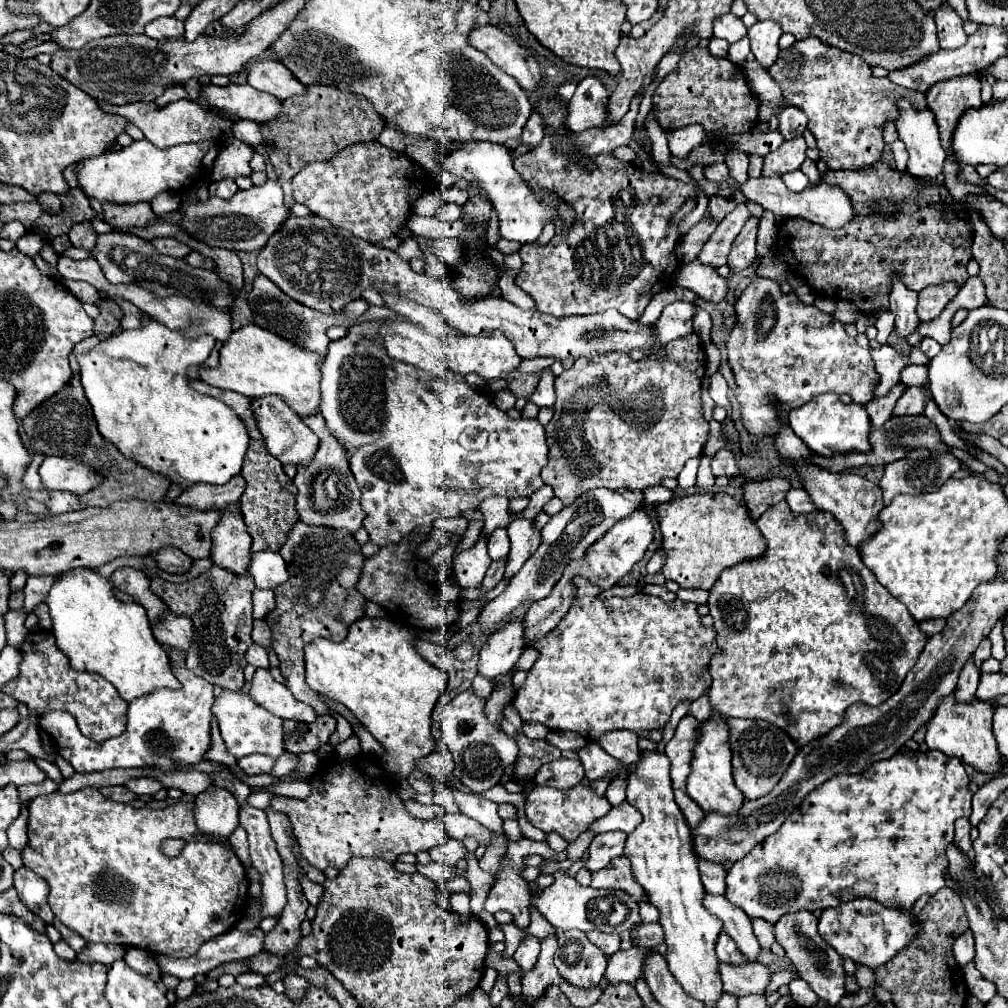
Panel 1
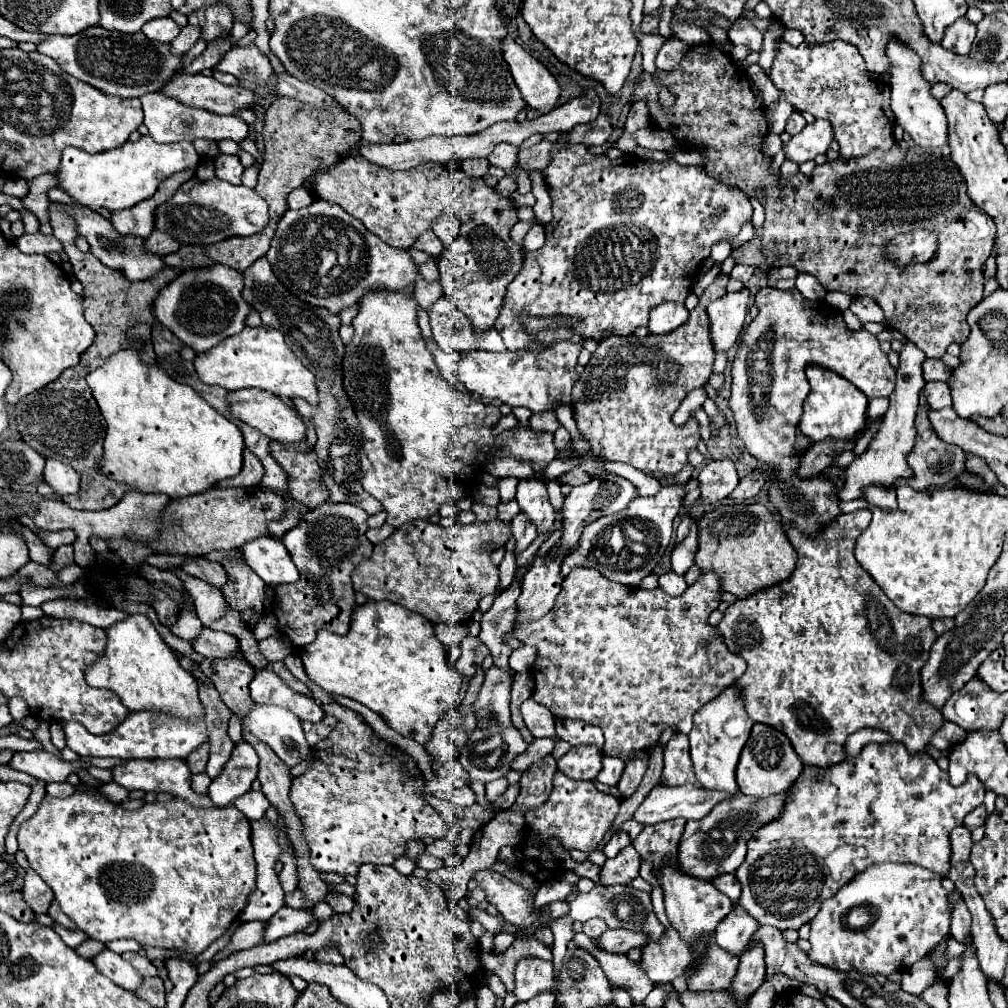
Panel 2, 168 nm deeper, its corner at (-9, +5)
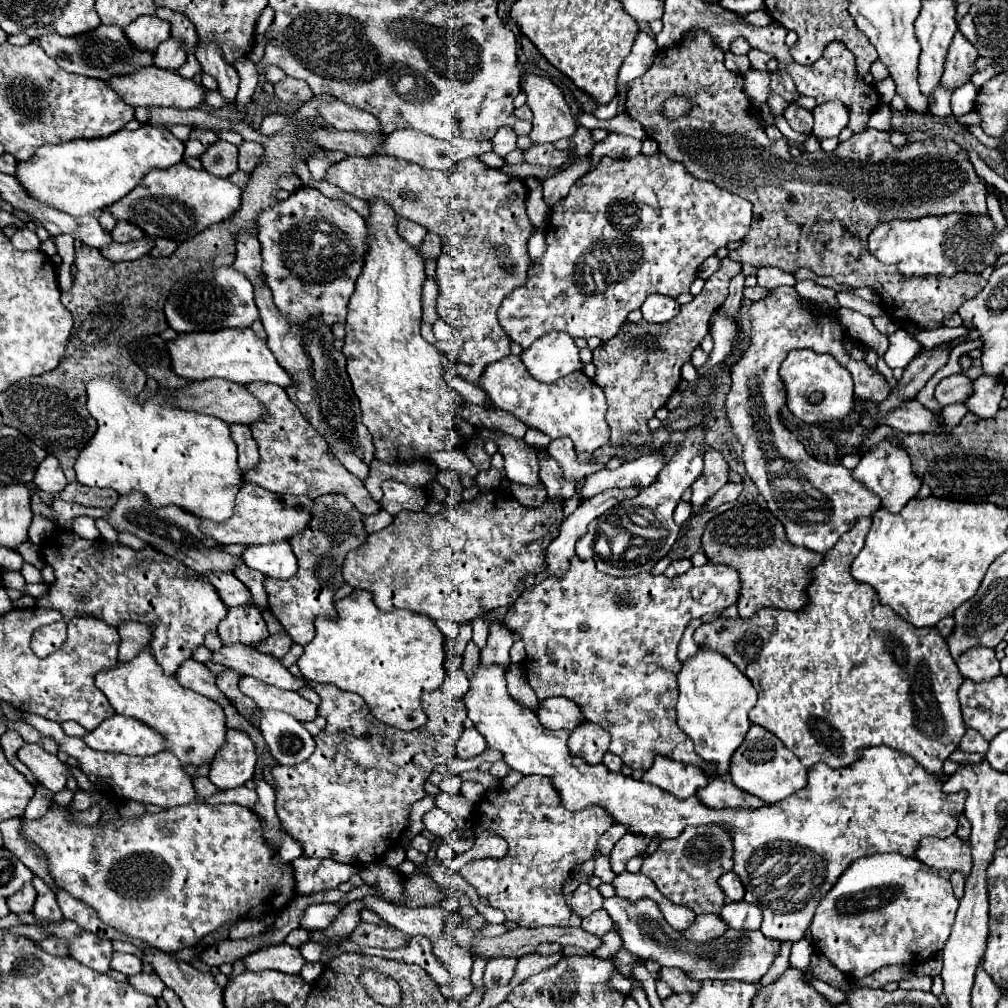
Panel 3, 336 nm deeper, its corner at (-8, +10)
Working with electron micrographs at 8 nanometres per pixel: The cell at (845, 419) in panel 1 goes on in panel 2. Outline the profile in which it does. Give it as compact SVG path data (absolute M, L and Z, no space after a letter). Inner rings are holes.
M817 365L807 367L807 381L811 385L811 391L803 403L803 415L799 419L801 433L815 443L827 437L841 439L841 441L857 437L857 433L867 423L867 417L865 417L867 397L857 387L853 387L853 383L849 383L845 377L825 367L817 367Z

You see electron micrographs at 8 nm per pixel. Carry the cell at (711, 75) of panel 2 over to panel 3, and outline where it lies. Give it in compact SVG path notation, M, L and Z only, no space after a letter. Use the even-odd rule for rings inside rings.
M694 30L694 38L660 50L648 72L630 82L630 88L626 92L626 112L630 118L638 120L644 126L646 134L658 142L660 152L666 154L670 160L682 162L686 170L690 170L690 174L694 174L696 178L716 182L716 186L734 192L754 204L754 218L748 236L740 242L736 250L730 250L730 258L744 266L776 266L792 274L800 266L806 266L816 276L834 278L838 284L846 284L850 288L872 288L880 296L882 304L888 304L886 312L892 312L890 318L908 320L926 330L942 328L944 320L956 314L962 302L974 298L986 286L986 280L982 276L966 272L954 274L950 278L904 276L892 266L884 266L882 262L872 258L872 254L868 254L866 238L882 222L894 218L916 220L932 214L942 216L952 212L982 216L988 214L986 184L974 172L968 152L952 140L930 138L924 142L892 146L888 132L868 128L864 130L864 134L854 134L850 140L840 142L838 148L830 154L818 150L814 154L808 152L808 158L806 154L800 158L792 158L788 154L786 140L768 140L752 102L744 94L744 78L724 66L724 52L708 34L700 30ZM674 96L690 98L692 108L684 116L670 120L664 114L664 102Z

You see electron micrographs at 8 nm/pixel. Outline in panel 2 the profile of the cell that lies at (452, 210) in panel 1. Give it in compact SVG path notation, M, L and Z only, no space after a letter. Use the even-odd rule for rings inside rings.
M443 215L443 217L439 217L439 221L433 225L433 231L435 231L435 235L437 235L445 245L449 245L449 243L457 237L459 225L461 225L461 223L459 223L457 217Z

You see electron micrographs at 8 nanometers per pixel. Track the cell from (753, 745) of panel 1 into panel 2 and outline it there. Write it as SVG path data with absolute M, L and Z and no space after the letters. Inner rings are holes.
M755 723L751 737L741 751L741 759L737 765L735 779L737 779L739 791L743 795L753 795L753 797L771 797L771 795L777 795L789 789L801 771L803 771L803 763L793 751L789 739L781 731L769 725Z

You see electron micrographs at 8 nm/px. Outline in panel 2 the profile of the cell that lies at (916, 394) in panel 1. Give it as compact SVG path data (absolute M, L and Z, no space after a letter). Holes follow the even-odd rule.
M931 381L925 385L925 397L927 403L931 405L931 409L943 409L943 407L951 407L951 391L949 385L943 381Z

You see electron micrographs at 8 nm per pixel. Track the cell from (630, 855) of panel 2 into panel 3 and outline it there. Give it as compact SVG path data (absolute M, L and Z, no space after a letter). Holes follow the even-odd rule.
M624 834L616 846L612 848L610 852L610 864L612 864L612 870L616 874L622 874L626 870L626 864L630 858L638 856L640 852L646 850L646 842L640 838L640 836L634 836L634 834Z

